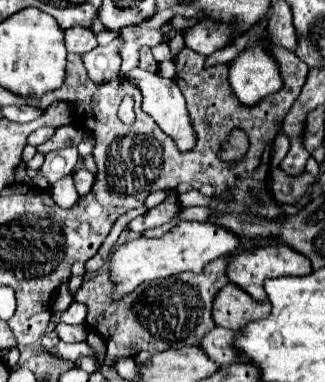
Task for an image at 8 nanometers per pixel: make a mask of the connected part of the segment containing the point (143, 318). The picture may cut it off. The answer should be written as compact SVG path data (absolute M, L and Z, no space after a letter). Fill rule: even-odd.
M222 256L202 274L194 272L182 272L158 282L144 282L140 288L132 290L120 300L114 300L110 296L114 282L110 282L110 272L102 268L94 278L90 278L86 284L78 288L74 294L74 300L84 302L88 306L88 328L96 330L106 340L106 366L114 366L114 360L120 356L136 356L140 350L148 350L150 354L168 350L168 348L184 348L198 344L212 328L216 328L212 318L212 304L222 286L226 286L230 280L226 276L226 266L230 262L230 256Z

